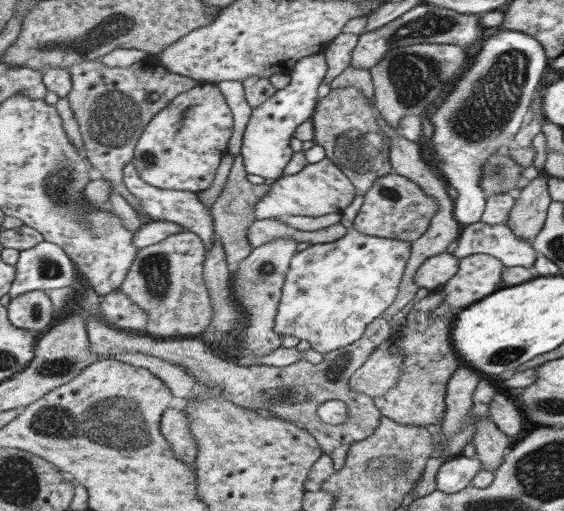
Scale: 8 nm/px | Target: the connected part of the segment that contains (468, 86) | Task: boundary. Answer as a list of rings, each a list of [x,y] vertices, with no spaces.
[[[498,31],[498,33],[483,39],[476,50],[480,50],[480,52],[472,58],[470,64],[466,64],[464,72],[456,76],[456,79],[452,82],[452,89],[444,94],[444,98],[442,98],[442,100],[440,99],[439,105],[436,108],[429,108],[428,117],[429,122],[433,126],[433,134],[428,138],[428,145],[430,145],[430,151],[432,151],[432,162],[430,162],[430,164],[434,164],[438,170],[441,170],[442,174],[440,174],[440,176],[444,178],[444,182],[448,187],[452,187],[456,190],[458,197],[453,201],[453,218],[463,226],[463,229],[466,228],[467,225],[472,225],[480,221],[485,208],[486,198],[492,197],[492,194],[511,193],[512,190],[518,188],[518,182],[523,180],[520,177],[520,171],[523,168],[510,157],[510,151],[508,151],[508,149],[516,148],[514,144],[514,135],[518,132],[524,115],[529,111],[530,102],[532,102],[533,97],[536,96],[537,89],[543,83],[542,74],[544,74],[544,68],[546,68],[548,61],[540,42],[536,41],[532,35],[524,34],[522,31]]]

